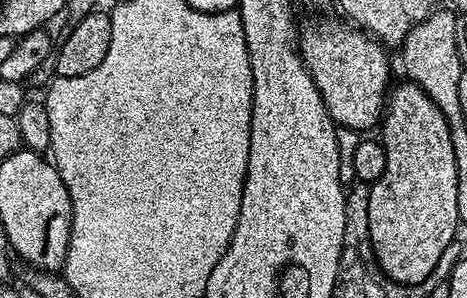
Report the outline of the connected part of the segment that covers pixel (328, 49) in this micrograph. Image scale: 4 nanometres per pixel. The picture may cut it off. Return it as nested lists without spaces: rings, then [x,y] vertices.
[[[332,19],[316,23],[305,35],[303,32],[299,36],[298,46],[314,85],[328,106],[330,117],[341,128],[364,131],[375,123],[377,126],[385,114],[392,67],[388,64],[389,52],[384,44],[372,38],[367,31],[344,23],[335,23]]]

